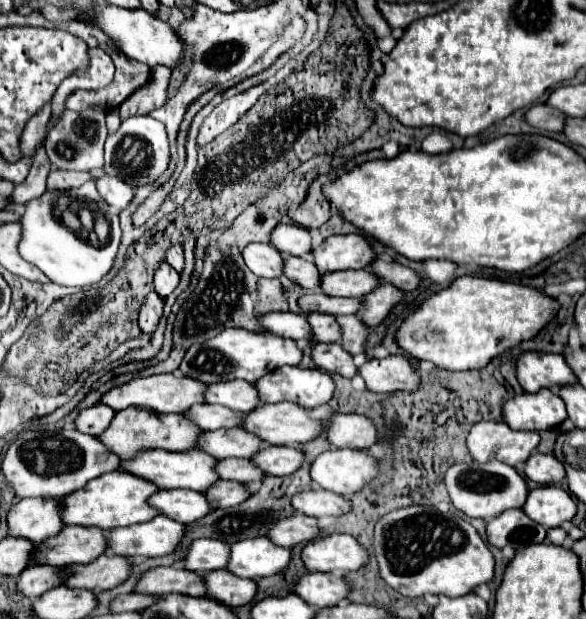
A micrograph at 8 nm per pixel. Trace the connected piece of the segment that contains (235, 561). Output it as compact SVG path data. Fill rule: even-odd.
M257 537L231 545L231 561L227 569L237 577L261 579L281 573L289 567L289 561L291 549L279 547L267 537Z

